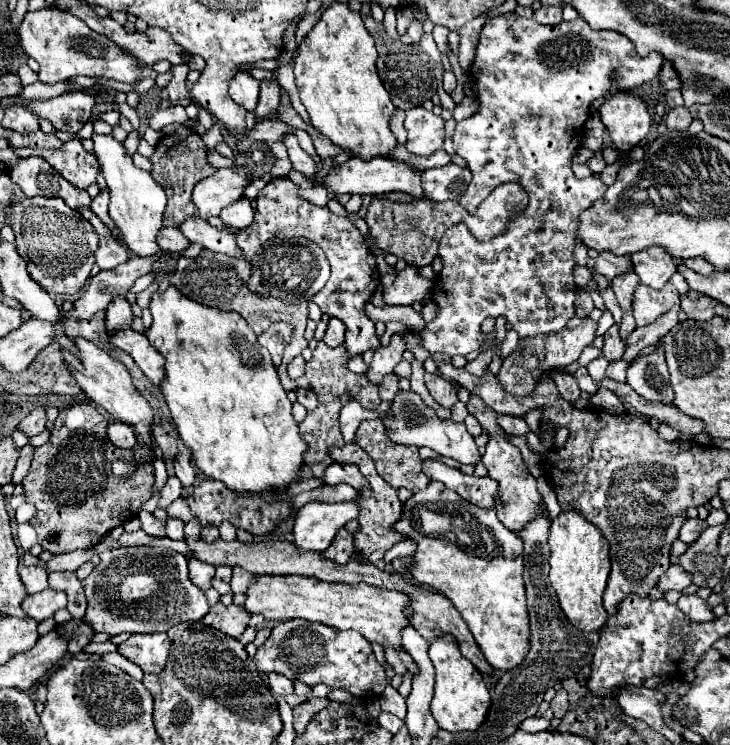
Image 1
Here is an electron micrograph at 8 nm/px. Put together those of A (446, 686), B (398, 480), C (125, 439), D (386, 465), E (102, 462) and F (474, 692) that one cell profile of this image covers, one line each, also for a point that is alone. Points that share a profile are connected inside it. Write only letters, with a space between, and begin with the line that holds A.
A F
B D
C
E

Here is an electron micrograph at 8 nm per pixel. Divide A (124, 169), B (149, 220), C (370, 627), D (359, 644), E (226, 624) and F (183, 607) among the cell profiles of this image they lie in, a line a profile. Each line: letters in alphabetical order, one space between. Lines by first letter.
A B
C
D
E
F

